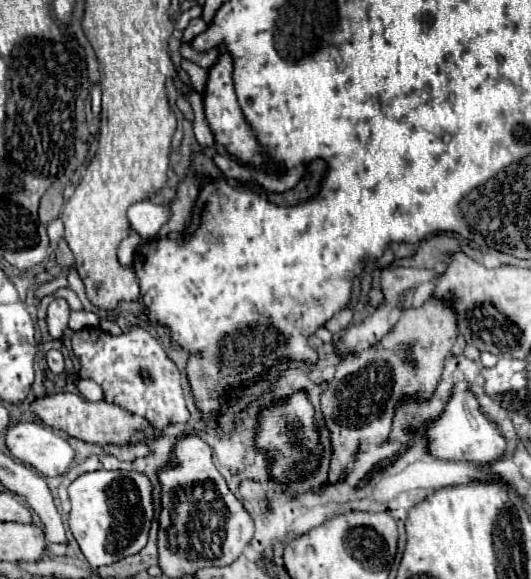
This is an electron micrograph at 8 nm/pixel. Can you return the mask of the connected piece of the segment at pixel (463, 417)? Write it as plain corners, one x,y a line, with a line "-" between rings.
465,382
455,384
449,404
445,406
441,418
435,422
429,422
423,430
423,434
429,440
429,450
433,456
443,460
473,460
473,462
491,462
499,454
505,452
505,440
497,426
487,420
485,414
481,414
479,404
475,396
469,392

